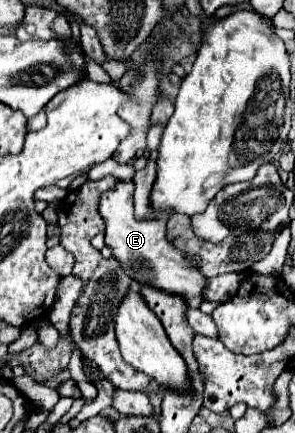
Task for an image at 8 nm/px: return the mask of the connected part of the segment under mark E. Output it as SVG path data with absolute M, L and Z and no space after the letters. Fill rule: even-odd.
M117 181L113 189L103 193L99 199L99 215L105 221L105 245L111 249L111 255L127 269L127 275L141 283L141 285L155 285L157 289L165 289L167 293L175 293L187 301L189 307L199 307L203 303L203 289L207 287L207 277L199 273L197 261L187 257L185 253L179 253L165 237L165 223L169 215L163 215L159 219L135 219L133 213L133 181Z

